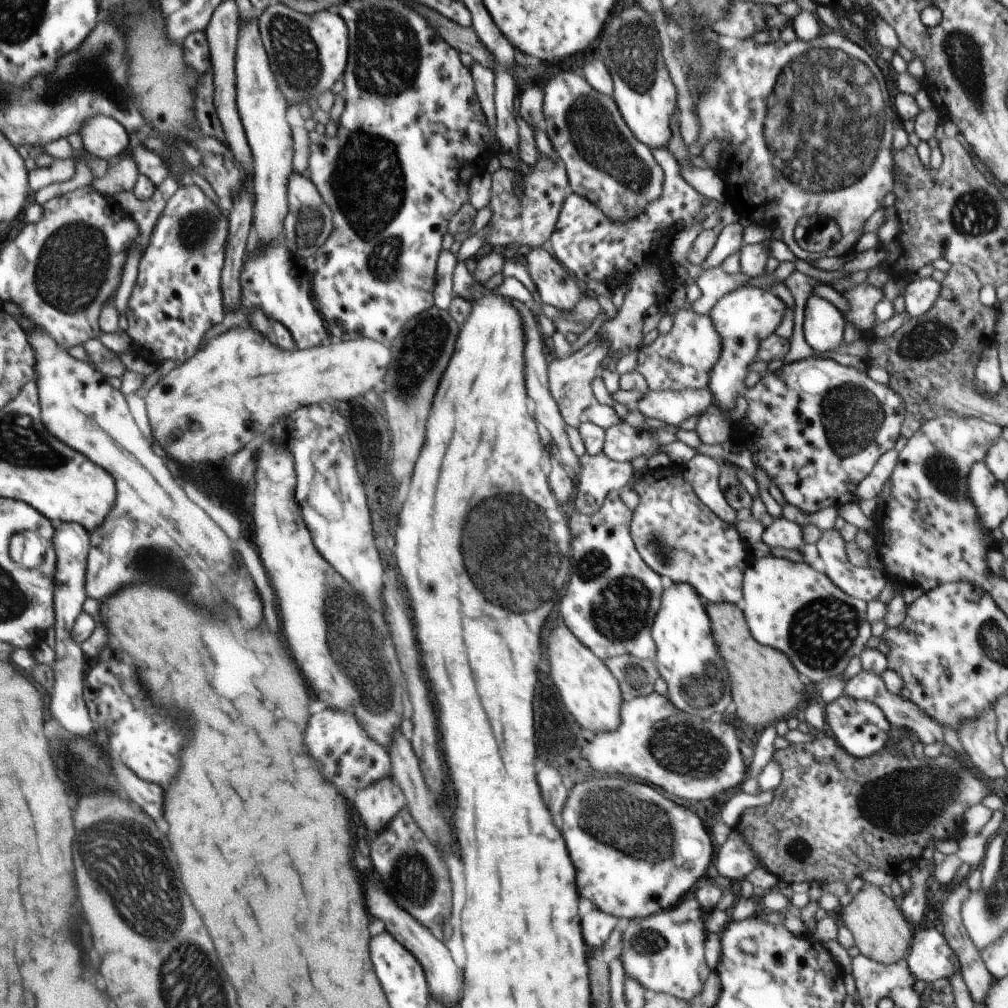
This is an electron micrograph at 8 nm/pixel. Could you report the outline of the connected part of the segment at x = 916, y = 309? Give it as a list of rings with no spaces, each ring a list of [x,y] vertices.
[[[913,278],[904,285],[905,312],[912,317],[922,316],[934,306],[940,296],[941,284],[934,278]]]

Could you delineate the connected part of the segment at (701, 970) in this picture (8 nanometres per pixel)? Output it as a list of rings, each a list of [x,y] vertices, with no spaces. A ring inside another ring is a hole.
[[[688,896],[678,902],[678,906],[646,918],[629,920],[623,932],[620,955],[627,976],[638,980],[649,994],[668,993],[682,1000],[698,996],[712,971],[704,957],[708,932],[704,925],[705,915],[696,897]]]

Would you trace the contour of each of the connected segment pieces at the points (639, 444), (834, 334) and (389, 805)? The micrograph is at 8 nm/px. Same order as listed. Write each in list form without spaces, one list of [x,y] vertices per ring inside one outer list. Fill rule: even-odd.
[[[625,420],[605,430],[603,453],[616,462],[632,462],[638,456],[651,457],[658,452],[658,442],[648,430],[636,430]]]
[[[810,295],[804,310],[803,333],[810,348],[818,354],[836,350],[843,342],[845,316],[828,300]]]
[[[390,778],[358,790],[352,800],[362,822],[374,832],[380,832],[404,806],[404,794]]]

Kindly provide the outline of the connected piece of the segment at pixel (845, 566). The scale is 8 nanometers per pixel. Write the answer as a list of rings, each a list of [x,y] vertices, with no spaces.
[[[825,530],[815,545],[824,562],[824,574],[842,592],[867,602],[876,599],[886,586],[888,580],[881,569],[855,567],[848,560],[839,530]]]

